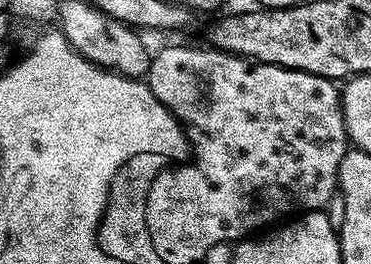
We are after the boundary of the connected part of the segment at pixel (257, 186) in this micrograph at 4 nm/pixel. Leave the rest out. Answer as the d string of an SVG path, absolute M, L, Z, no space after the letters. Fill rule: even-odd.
M167 46L152 57L151 67L145 75L153 96L157 96L157 100L161 100L161 104L165 104L165 108L169 108L175 119L183 124L189 154L191 146L191 154L195 157L191 163L188 161L160 172L151 182L147 210L153 212L147 212L147 222L155 222L155 235L151 239L157 247L199 244L201 248L213 248L213 244L222 242L235 244L264 228L274 227L288 216L298 216L308 210L323 210L326 202L336 197L339 165L349 149L341 90L332 79L264 62L252 62L249 58L226 54L224 50L206 49ZM157 196L179 196L179 204L171 206L171 214L167 212L165 216L163 204L169 200ZM187 204L195 206L197 214L195 220L189 222L183 218L187 216Z

